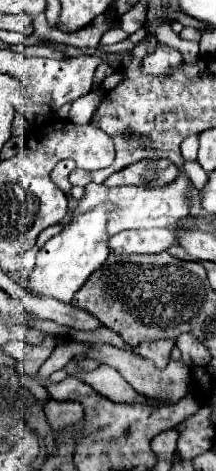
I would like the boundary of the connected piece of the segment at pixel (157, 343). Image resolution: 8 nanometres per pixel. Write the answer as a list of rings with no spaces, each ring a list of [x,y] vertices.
[[[145,340],[135,348],[135,352],[141,358],[151,360],[159,370],[163,370],[169,362],[169,352],[173,346],[175,346],[173,340]]]

